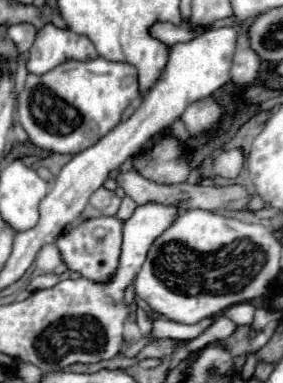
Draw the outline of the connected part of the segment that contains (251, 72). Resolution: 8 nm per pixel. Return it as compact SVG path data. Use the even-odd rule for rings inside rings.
M253 19L245 21L237 33L237 49L231 67L231 81L237 87L249 87L259 79L259 59L249 51L249 43L245 43L245 27L249 27L249 23L253 23Z

